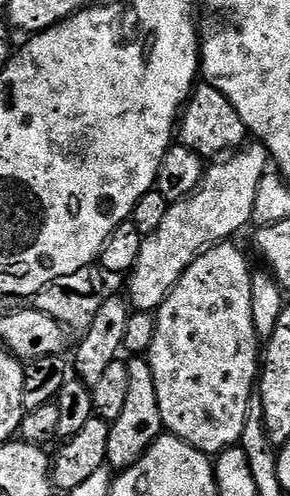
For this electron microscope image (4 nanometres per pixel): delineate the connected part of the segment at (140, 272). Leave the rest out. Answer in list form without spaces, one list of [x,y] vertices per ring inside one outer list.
[[[258,141],[252,142],[242,153],[212,162],[206,168],[203,186],[188,199],[180,199],[178,203],[168,206],[165,221],[161,221],[157,233],[143,236],[141,253],[137,257],[135,268],[129,272],[129,303],[135,311],[158,311],[167,294],[177,285],[185,269],[193,265],[198,255],[207,248],[214,247],[216,243],[234,240],[234,235],[252,222],[257,189],[268,167],[266,147]]]

